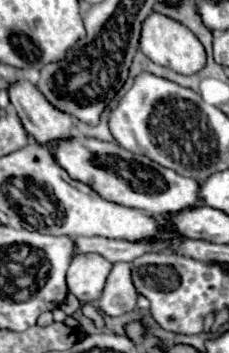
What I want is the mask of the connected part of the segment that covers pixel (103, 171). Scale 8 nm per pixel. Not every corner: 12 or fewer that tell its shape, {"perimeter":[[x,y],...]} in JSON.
{"perimeter":[[116,141],[52,145],[70,177],[150,215],[198,203],[198,181]]}

